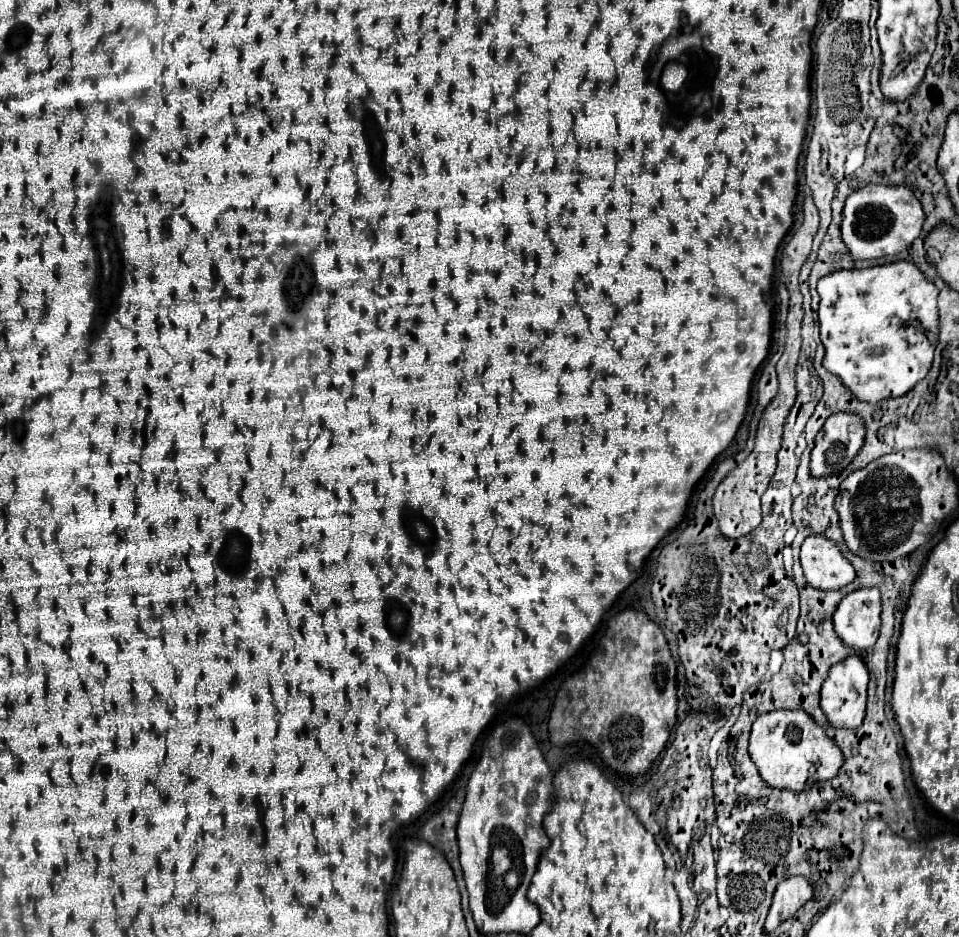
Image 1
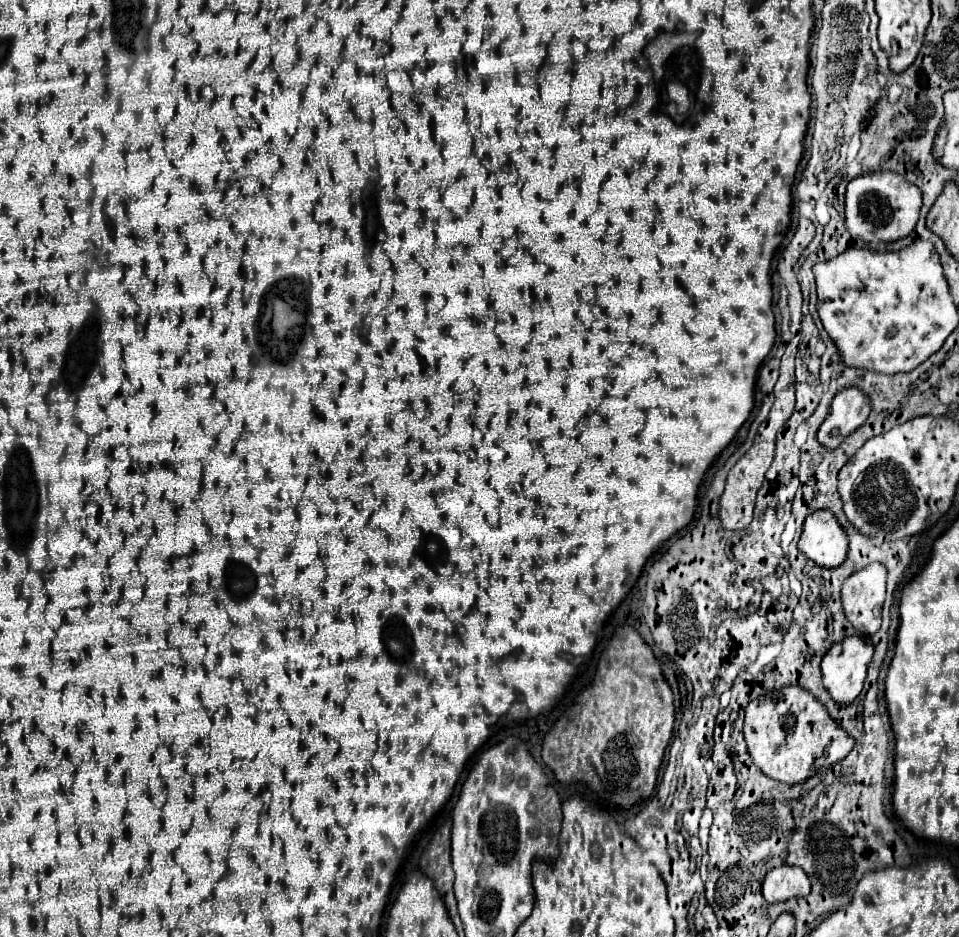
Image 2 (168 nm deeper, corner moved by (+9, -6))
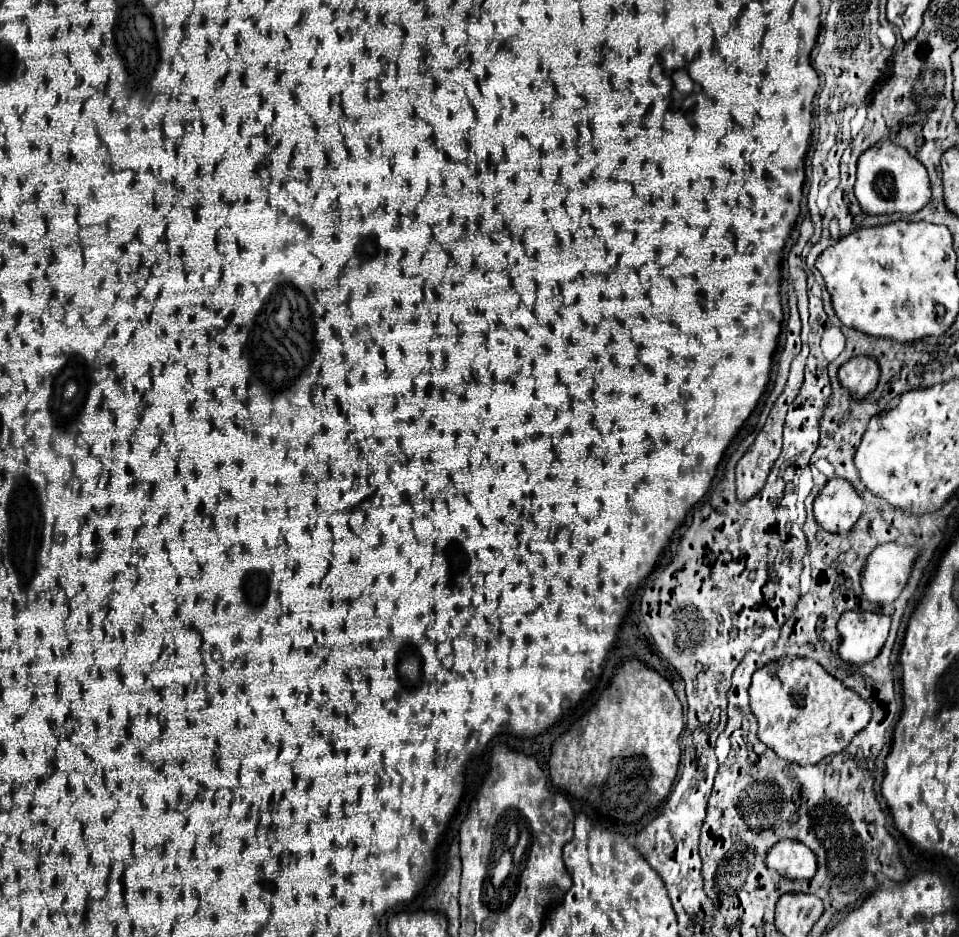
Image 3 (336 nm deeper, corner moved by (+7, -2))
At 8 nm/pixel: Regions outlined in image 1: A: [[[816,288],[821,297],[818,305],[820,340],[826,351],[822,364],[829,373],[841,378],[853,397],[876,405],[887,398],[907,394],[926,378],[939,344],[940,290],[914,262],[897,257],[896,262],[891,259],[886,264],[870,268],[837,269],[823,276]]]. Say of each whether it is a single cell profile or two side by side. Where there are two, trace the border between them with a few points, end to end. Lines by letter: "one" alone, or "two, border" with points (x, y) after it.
A: one

